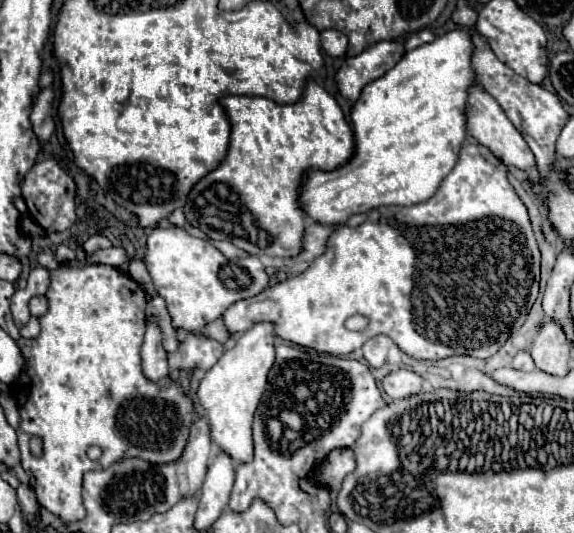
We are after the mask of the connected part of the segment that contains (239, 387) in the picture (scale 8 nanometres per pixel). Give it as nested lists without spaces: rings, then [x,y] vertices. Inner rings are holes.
[[[256,323],[252,329],[242,333],[236,347],[226,351],[218,363],[204,375],[198,387],[198,399],[208,413],[210,435],[216,441],[218,449],[228,453],[238,463],[246,463],[252,459],[252,419],[260,397],[266,389],[266,377],[270,367],[274,365],[276,347],[274,347],[274,325],[272,323]]]

